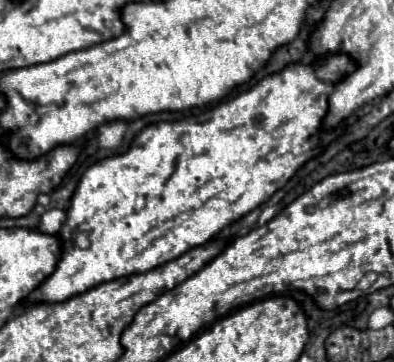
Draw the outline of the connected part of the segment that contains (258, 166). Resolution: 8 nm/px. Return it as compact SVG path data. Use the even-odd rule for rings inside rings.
M333 54L313 64L289 64L279 74L259 80L253 88L209 112L181 122L145 126L125 152L91 164L83 172L71 196L67 218L57 232L61 240L61 258L53 274L47 276L23 300L23 304L63 302L103 282L167 264L191 248L207 244L225 226L265 204L309 158L317 154L323 134L321 120L327 114L327 96L333 92L335 84L355 68L355 60L347 54ZM79 232L87 232L89 248L77 246Z

